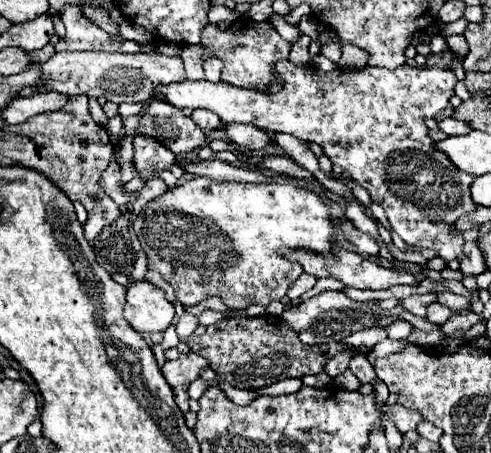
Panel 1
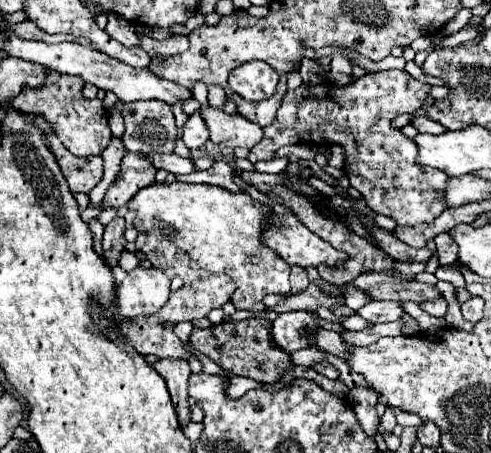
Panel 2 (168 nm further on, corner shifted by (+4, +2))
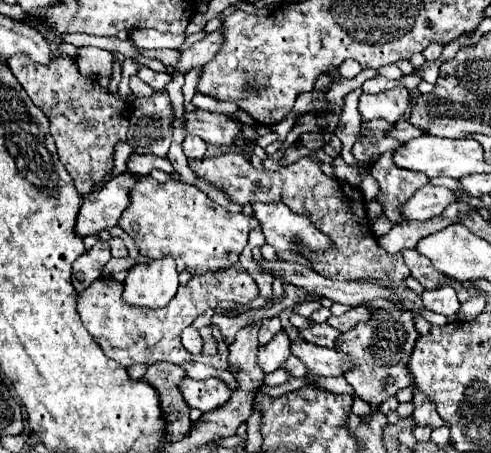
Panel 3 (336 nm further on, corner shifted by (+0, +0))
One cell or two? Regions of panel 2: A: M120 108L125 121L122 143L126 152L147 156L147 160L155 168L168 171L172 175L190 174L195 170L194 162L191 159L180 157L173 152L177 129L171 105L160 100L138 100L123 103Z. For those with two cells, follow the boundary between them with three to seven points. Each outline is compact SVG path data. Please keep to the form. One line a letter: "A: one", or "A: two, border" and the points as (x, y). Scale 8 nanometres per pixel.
A: two, border (173, 152), (150, 153), (146, 155)

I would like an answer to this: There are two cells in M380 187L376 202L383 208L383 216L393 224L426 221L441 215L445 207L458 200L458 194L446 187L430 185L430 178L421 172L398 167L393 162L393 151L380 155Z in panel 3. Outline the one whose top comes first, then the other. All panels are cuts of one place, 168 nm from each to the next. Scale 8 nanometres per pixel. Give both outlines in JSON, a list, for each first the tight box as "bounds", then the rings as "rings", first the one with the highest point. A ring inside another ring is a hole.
[{"bounds":[376,151,430,224],"rings":[[[386,151],[380,155],[380,187],[378,195],[376,195],[376,202],[383,208],[383,216],[393,224],[401,224],[409,222],[401,215],[401,207],[408,202],[408,199],[420,189],[429,185],[430,178],[421,172],[411,171],[403,167],[398,167],[393,162],[393,151]]]},{"bounds":[401,185,459,221],"rings":[[[426,185],[420,187],[401,207],[401,215],[412,221],[426,221],[441,215],[445,207],[458,200],[459,195],[446,187]]]}]

